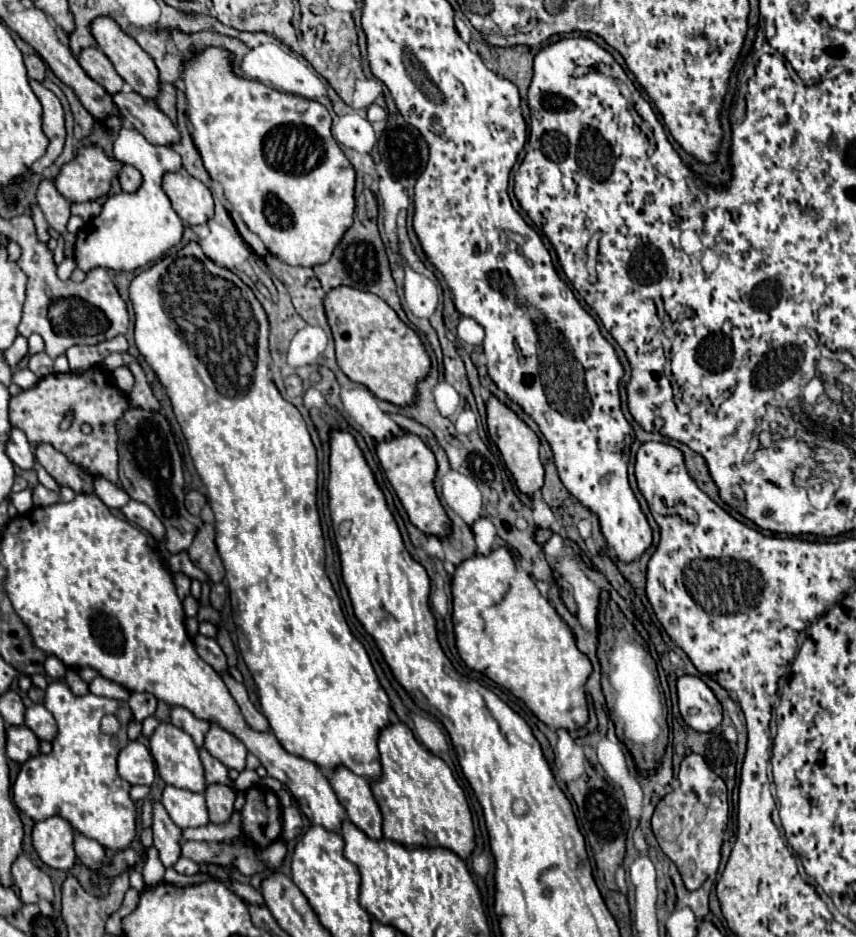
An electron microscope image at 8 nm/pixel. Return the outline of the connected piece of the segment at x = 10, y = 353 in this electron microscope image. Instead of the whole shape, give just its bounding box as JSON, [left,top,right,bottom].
[4,335,28,368]

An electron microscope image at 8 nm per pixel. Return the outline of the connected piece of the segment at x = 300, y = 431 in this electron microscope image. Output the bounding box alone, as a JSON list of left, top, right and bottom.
[130,242,392,782]

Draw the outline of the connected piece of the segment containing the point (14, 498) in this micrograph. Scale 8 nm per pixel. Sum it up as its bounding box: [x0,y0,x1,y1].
[10,488,32,514]

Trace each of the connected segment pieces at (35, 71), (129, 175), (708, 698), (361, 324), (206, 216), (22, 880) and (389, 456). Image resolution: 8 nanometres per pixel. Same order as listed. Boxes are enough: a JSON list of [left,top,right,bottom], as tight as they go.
[[24,56,46,82],[118,164,142,192],[678,676,722,732],[324,286,432,406],[164,170,214,226],[12,854,54,904],[376,434,452,536]]

